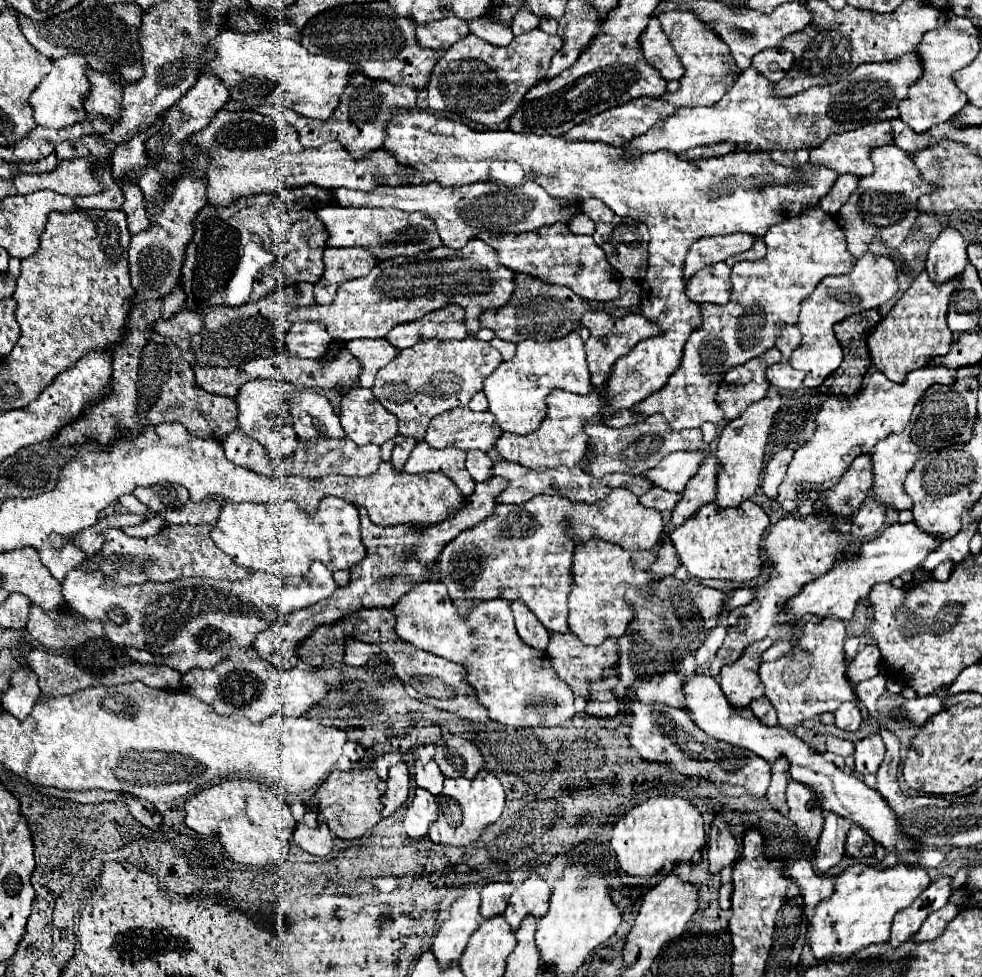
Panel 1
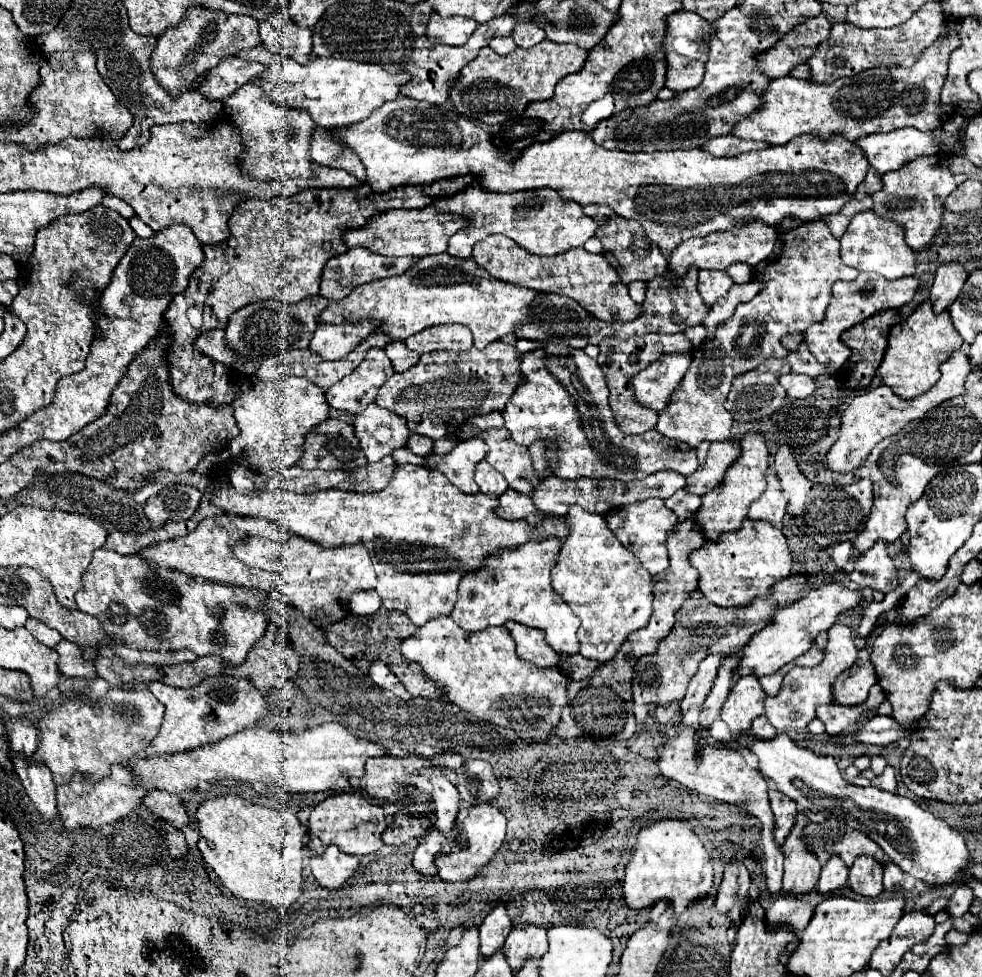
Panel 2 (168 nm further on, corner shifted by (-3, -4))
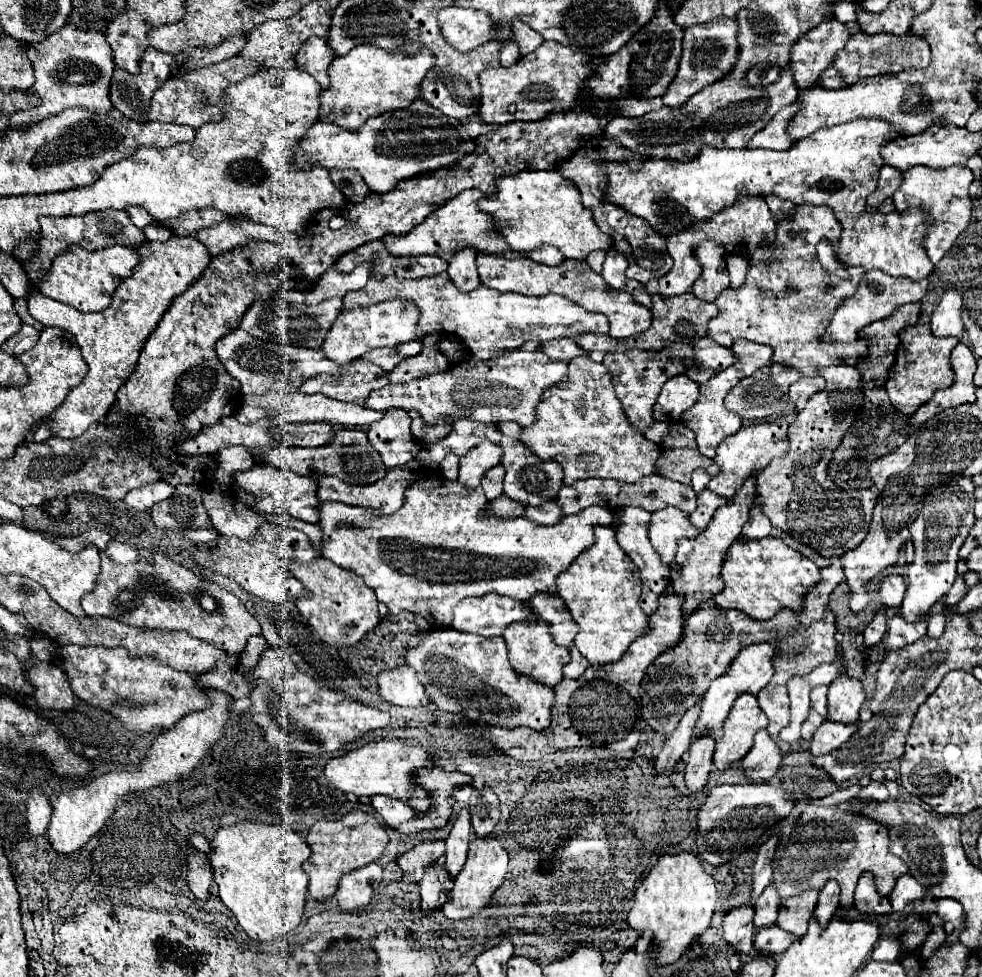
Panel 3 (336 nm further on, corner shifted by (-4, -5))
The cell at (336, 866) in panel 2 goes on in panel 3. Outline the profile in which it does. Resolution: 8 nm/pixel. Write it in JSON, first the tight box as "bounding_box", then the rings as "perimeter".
{"bounding_box":[332,862,382,912],"perimeter":[[[372,862],[360,870],[352,870],[352,874],[344,874],[344,878],[340,878],[340,888],[332,894],[332,900],[346,912],[364,910],[370,904],[378,882],[382,882],[382,866]]]}

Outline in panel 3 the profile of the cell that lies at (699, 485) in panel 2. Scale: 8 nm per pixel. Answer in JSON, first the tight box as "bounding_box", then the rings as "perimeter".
{"bounding_box":[708,418,788,498],"perimeter":[[[780,418],[778,422],[762,422],[762,424],[742,426],[736,434],[728,436],[718,446],[718,452],[714,456],[716,464],[720,466],[720,474],[710,478],[708,490],[718,494],[718,496],[732,498],[736,494],[736,490],[742,486],[742,482],[752,472],[760,472],[762,468],[768,466],[768,462],[772,458],[778,458],[778,456],[782,456],[786,452],[786,430],[788,430],[788,420]]]}

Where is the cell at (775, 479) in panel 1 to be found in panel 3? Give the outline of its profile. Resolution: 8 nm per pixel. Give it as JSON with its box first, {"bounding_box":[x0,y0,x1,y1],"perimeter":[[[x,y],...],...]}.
{"bounding_box":[742,504,772,538],"perimeter":[[[754,504],[750,510],[750,518],[744,524],[742,536],[744,538],[764,538],[764,536],[770,536],[770,530],[772,530],[772,524],[768,522],[768,518],[760,510],[760,506]]]}

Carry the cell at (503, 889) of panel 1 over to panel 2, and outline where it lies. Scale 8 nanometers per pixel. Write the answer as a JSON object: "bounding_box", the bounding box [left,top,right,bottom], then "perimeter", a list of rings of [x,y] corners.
{"bounding_box":[479,905,511,957],"perimeter":[[[497,905],[483,921],[481,929],[479,929],[481,937],[479,937],[479,951],[481,957],[491,957],[493,953],[497,953],[499,949],[503,949],[503,943],[507,939],[507,935],[511,933],[511,919],[507,915],[507,909],[503,905]]]}

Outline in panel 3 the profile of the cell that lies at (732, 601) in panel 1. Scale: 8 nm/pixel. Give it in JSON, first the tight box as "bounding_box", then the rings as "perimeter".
{"bounding_box":[880,574,906,606],"perimeter":[[[888,574],[880,580],[880,596],[886,606],[900,606],[904,592],[906,592],[906,582],[900,574]]]}

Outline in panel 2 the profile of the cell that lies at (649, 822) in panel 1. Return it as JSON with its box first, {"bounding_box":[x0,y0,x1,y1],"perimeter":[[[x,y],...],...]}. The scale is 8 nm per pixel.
{"bounding_box":[623,821,713,915],"perimeter":[[[659,821],[639,831],[633,857],[625,869],[623,895],[631,909],[653,907],[659,901],[669,903],[675,915],[683,913],[693,901],[709,895],[713,887],[713,867],[707,849],[685,821]]]}

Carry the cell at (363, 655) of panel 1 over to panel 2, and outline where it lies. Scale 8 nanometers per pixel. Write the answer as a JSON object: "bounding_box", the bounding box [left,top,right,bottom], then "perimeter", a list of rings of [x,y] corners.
{"bounding_box":[369,661,413,701],"perimeter":[[[375,661],[369,669],[369,677],[381,687],[381,689],[387,689],[391,691],[393,695],[401,697],[403,701],[411,701],[413,695],[403,687],[403,683],[391,673],[391,669],[387,669],[387,665],[383,665],[383,661]]]}

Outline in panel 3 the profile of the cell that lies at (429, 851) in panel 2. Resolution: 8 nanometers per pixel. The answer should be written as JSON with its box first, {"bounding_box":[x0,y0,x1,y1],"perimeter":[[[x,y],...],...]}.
{"bounding_box":[420,862,452,910],"perimeter":[[[434,862],[432,866],[424,868],[422,880],[420,880],[420,896],[422,896],[422,910],[442,908],[442,904],[448,900],[446,892],[452,888],[452,876],[448,874],[446,866],[442,862]]]}

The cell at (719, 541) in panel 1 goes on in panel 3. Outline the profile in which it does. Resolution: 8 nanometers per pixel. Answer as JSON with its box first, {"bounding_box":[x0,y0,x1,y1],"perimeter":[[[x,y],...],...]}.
{"bounding_box":[712,536,820,620],"perimeter":[[[768,536],[752,542],[738,538],[724,560],[722,580],[724,590],[712,596],[718,608],[736,608],[756,620],[768,620],[782,608],[798,610],[804,592],[820,580],[820,572],[810,558],[788,548],[780,538]]]}

